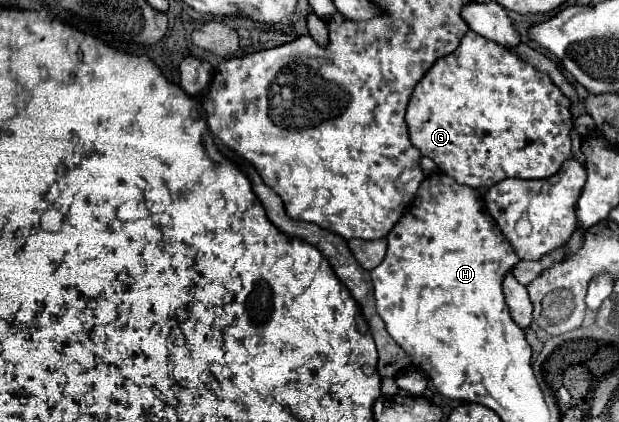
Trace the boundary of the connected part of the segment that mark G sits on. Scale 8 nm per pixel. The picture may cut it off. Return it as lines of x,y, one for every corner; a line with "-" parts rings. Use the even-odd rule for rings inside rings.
467,31
459,47
441,59
427,71
413,91
407,107
407,125
411,143
449,177
461,185
475,189
489,189
491,185
507,179
547,179
555,175
571,155
571,101
561,93
553,79
521,57
517,57
505,45
479,37

